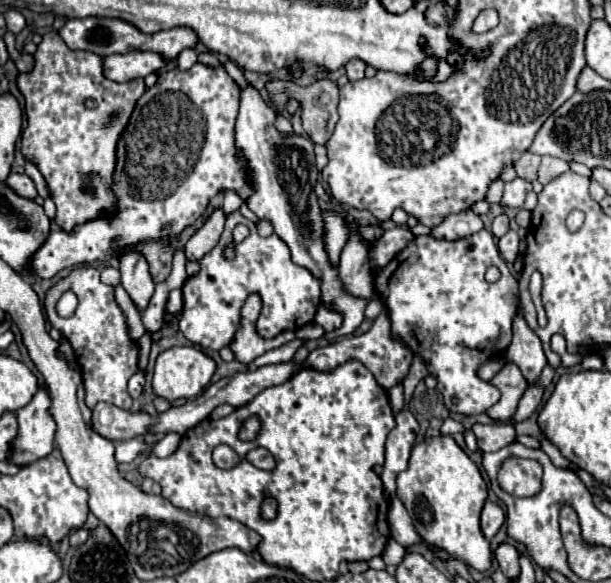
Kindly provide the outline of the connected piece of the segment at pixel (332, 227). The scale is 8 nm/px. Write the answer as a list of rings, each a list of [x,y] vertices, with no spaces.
[[[325,212],[325,240],[327,240],[327,250],[333,252],[333,264],[339,264],[339,254],[347,242],[349,230],[347,230],[347,220],[339,218],[335,212]]]

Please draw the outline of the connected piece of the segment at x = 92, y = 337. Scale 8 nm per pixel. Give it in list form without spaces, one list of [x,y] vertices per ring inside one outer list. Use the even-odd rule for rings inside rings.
[[[93,266],[73,268],[69,276],[61,278],[55,286],[51,286],[43,300],[47,320],[53,328],[57,328],[73,346],[77,362],[81,366],[81,378],[85,388],[85,404],[93,408],[97,402],[109,402],[119,408],[131,408],[131,396],[127,392],[129,378],[139,370],[139,344],[129,336],[129,328],[125,322],[123,310],[117,306],[113,296],[113,286],[107,286],[99,280],[99,270]],[[73,290],[79,298],[79,306],[71,318],[61,318],[57,314],[57,300],[63,292]]]

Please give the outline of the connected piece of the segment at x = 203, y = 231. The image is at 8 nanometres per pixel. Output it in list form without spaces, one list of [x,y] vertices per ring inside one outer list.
[[[219,208],[203,222],[203,226],[185,244],[187,260],[201,260],[217,244],[217,238],[221,236],[223,230],[223,222],[225,222],[225,212],[223,208]]]

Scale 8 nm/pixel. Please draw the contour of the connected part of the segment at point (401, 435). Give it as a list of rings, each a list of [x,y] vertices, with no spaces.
[[[401,410],[395,416],[395,422],[397,422],[395,428],[389,432],[389,438],[387,438],[385,464],[383,464],[383,474],[381,474],[387,498],[395,496],[395,478],[399,472],[405,470],[417,432],[419,432],[419,424],[409,410]]]

